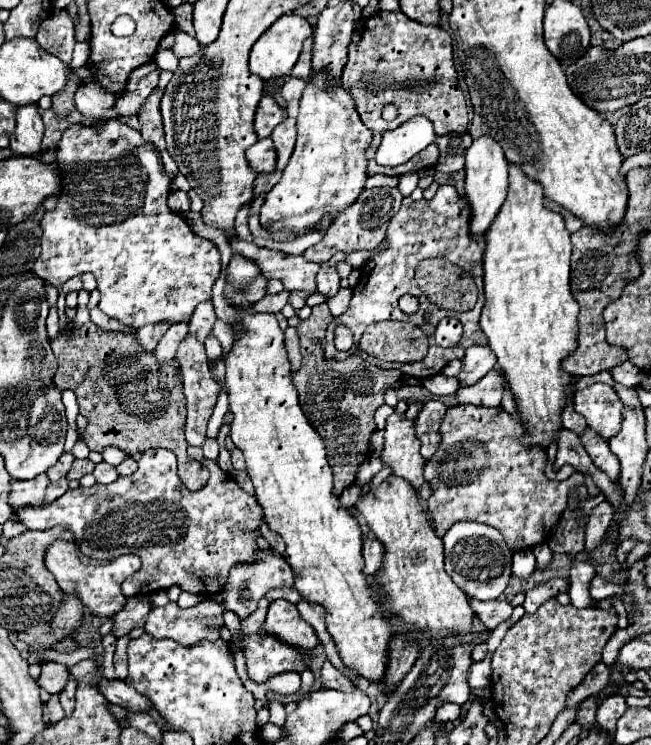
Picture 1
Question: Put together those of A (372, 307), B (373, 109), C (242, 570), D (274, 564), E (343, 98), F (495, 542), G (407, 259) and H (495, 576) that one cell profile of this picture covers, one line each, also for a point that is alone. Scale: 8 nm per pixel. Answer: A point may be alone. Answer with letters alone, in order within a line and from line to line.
A G
B
C D
E
F H

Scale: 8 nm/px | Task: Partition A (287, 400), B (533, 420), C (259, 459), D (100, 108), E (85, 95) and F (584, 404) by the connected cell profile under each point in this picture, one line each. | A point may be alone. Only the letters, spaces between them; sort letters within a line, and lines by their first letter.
A C
B
D E
F

